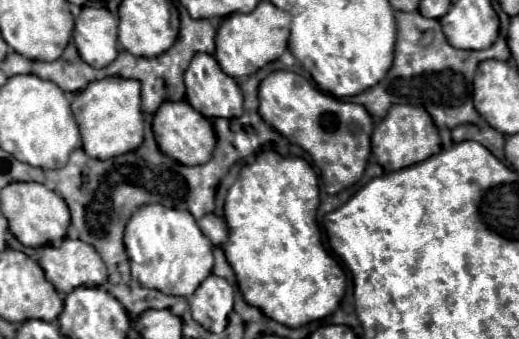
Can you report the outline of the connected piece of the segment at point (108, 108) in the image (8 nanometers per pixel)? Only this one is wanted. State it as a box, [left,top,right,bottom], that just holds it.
[72,76,144,160]

